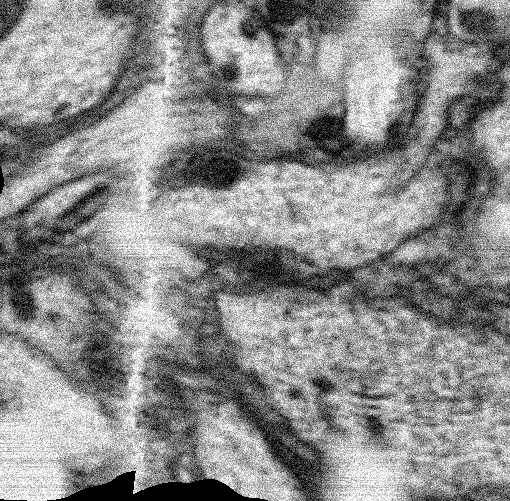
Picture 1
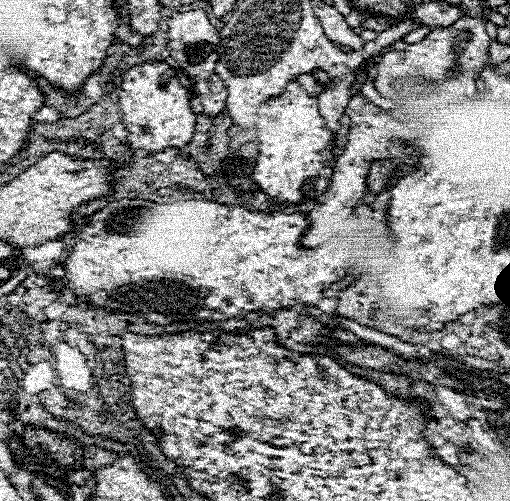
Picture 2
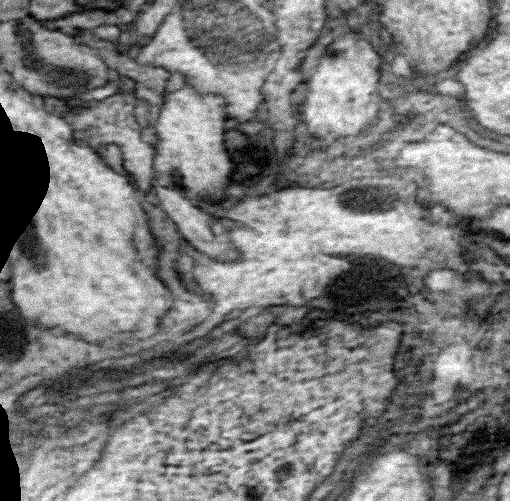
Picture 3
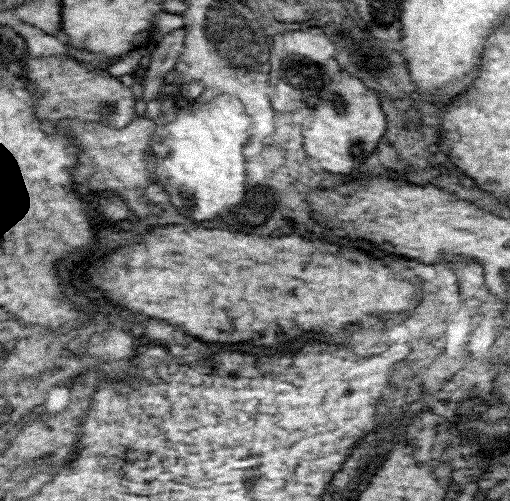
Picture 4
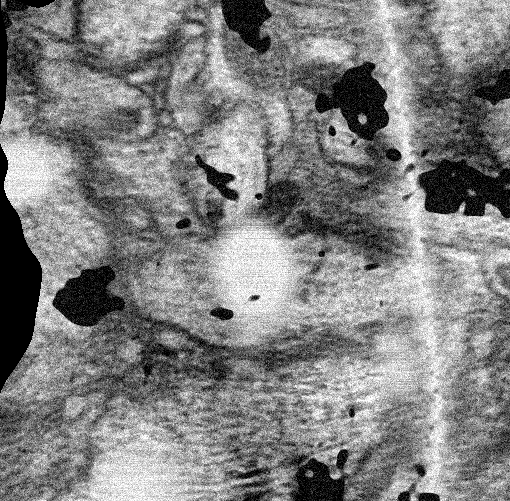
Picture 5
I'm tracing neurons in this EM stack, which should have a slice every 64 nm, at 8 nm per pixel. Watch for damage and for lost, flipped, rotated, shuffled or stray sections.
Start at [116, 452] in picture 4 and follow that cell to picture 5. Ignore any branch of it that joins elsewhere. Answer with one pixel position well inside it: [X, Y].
[217, 471]

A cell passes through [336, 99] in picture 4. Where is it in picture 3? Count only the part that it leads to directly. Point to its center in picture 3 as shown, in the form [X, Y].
[343, 94]

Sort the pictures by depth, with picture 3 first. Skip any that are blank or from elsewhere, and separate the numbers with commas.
3, 2, 1, 5, 4

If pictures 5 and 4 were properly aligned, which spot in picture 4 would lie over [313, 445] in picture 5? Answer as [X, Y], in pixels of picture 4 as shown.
[305, 430]

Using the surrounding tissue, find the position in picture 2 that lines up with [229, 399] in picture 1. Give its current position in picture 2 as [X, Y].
[127, 448]

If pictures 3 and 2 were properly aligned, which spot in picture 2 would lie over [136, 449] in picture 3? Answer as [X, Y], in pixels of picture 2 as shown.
[398, 447]

